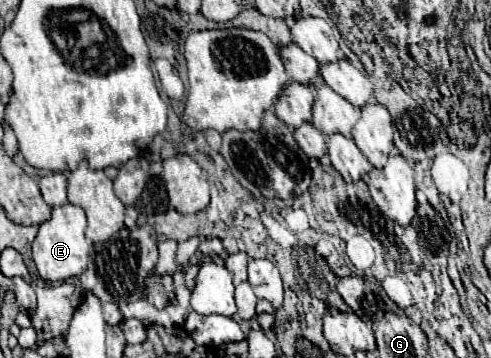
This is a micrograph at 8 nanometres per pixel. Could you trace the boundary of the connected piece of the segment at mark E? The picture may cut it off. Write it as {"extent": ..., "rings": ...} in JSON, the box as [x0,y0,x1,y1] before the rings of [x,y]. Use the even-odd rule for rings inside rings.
{"extent":[33,203,91,281],"rings":[[[67,203],[67,205],[53,207],[51,219],[39,225],[39,233],[33,241],[33,261],[43,279],[63,281],[79,275],[87,267],[91,241],[85,237],[85,227],[87,227],[87,217],[83,209],[79,209],[77,205]]]}

